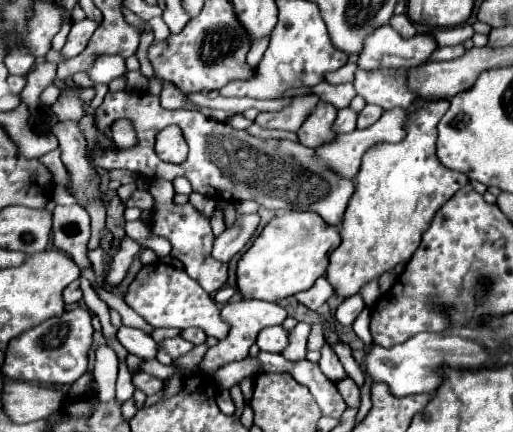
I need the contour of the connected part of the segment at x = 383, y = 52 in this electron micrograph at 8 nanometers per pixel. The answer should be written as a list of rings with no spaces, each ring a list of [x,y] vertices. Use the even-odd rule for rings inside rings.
[[[390,25],[376,29],[370,37],[366,37],[364,51],[358,57],[358,69],[374,71],[374,69],[412,69],[426,63],[432,53],[438,49],[438,43],[432,35],[414,35],[412,39],[402,39]]]

